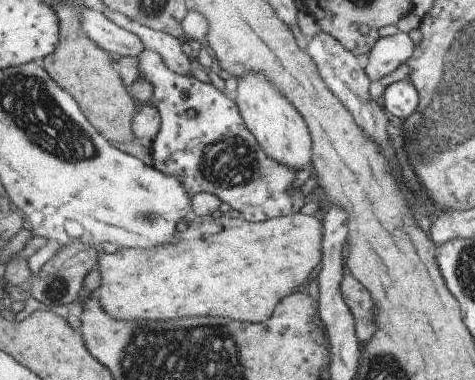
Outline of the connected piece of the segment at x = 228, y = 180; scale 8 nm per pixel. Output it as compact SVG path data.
M153 49L145 50L138 58L140 77L153 84L152 104L159 109L162 116L162 125L152 148L153 165L159 172L167 176L177 176L191 196L201 193L219 196L222 202L240 212L241 216L249 222L267 222L275 218L299 214L299 210L305 204L303 200L305 196L300 192L301 186L293 191L287 191L295 180L297 170L293 170L291 166L279 164L275 158L271 158L263 150L255 134L249 130L234 96L225 96L213 84L200 82L191 77L190 73L180 75L172 72L165 66L160 54Z

